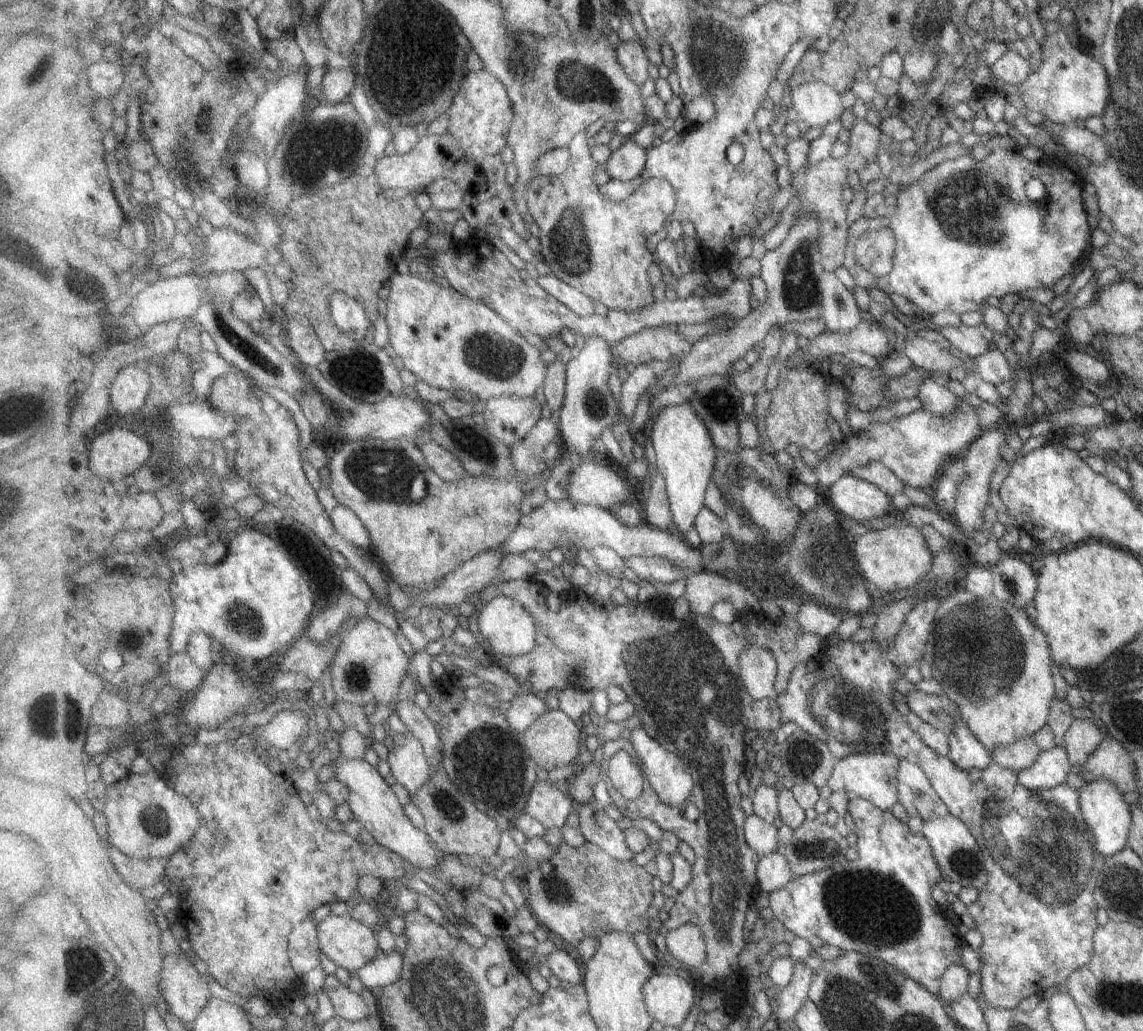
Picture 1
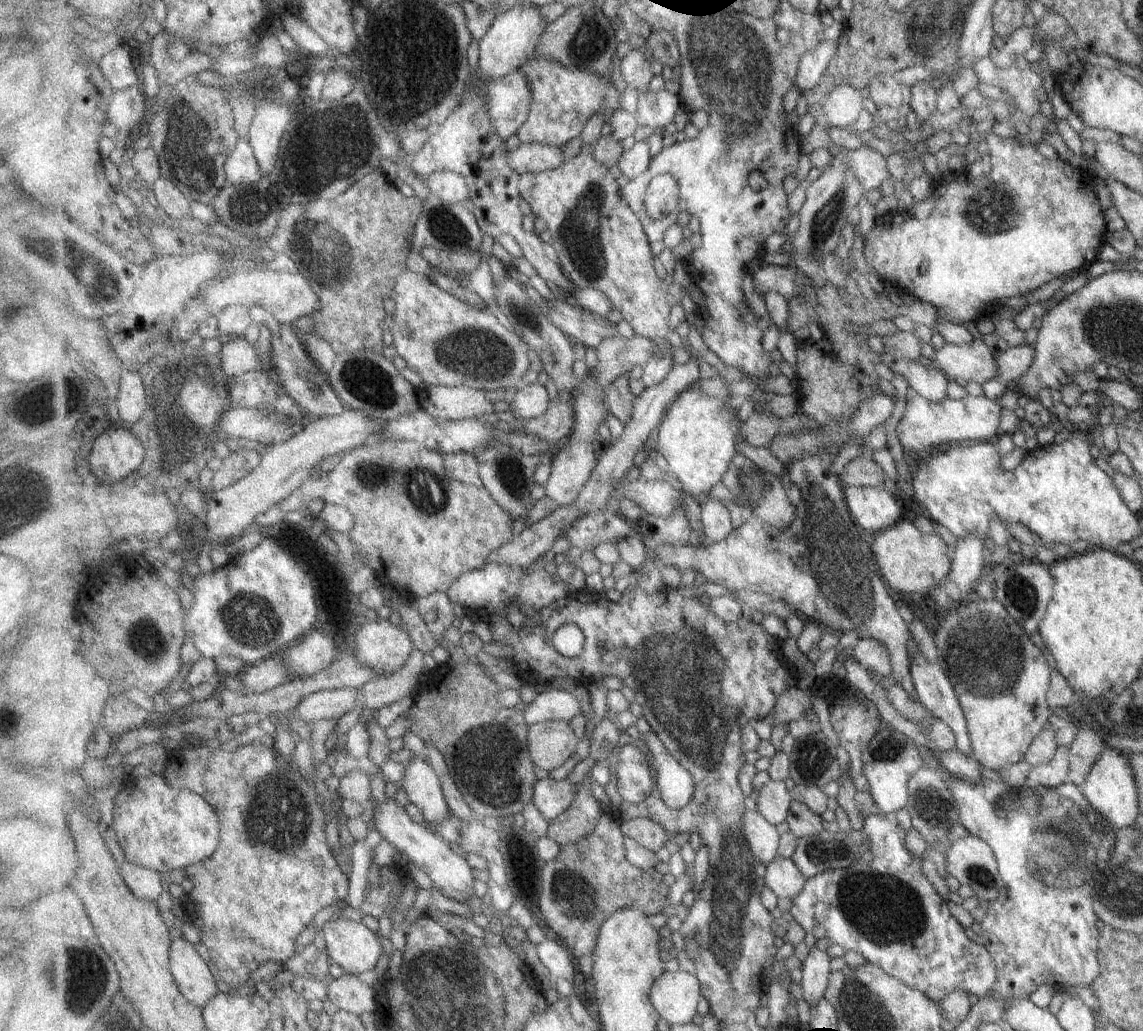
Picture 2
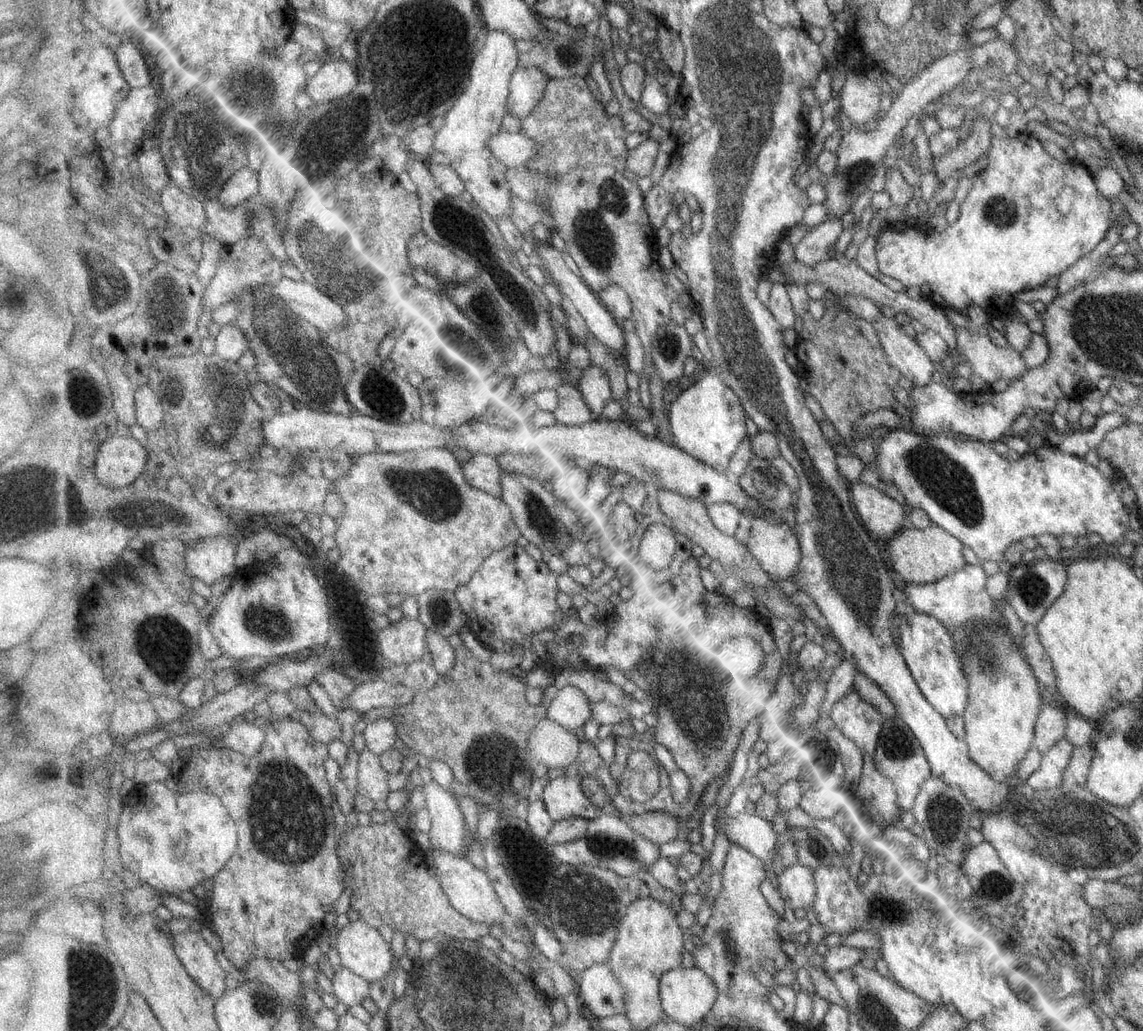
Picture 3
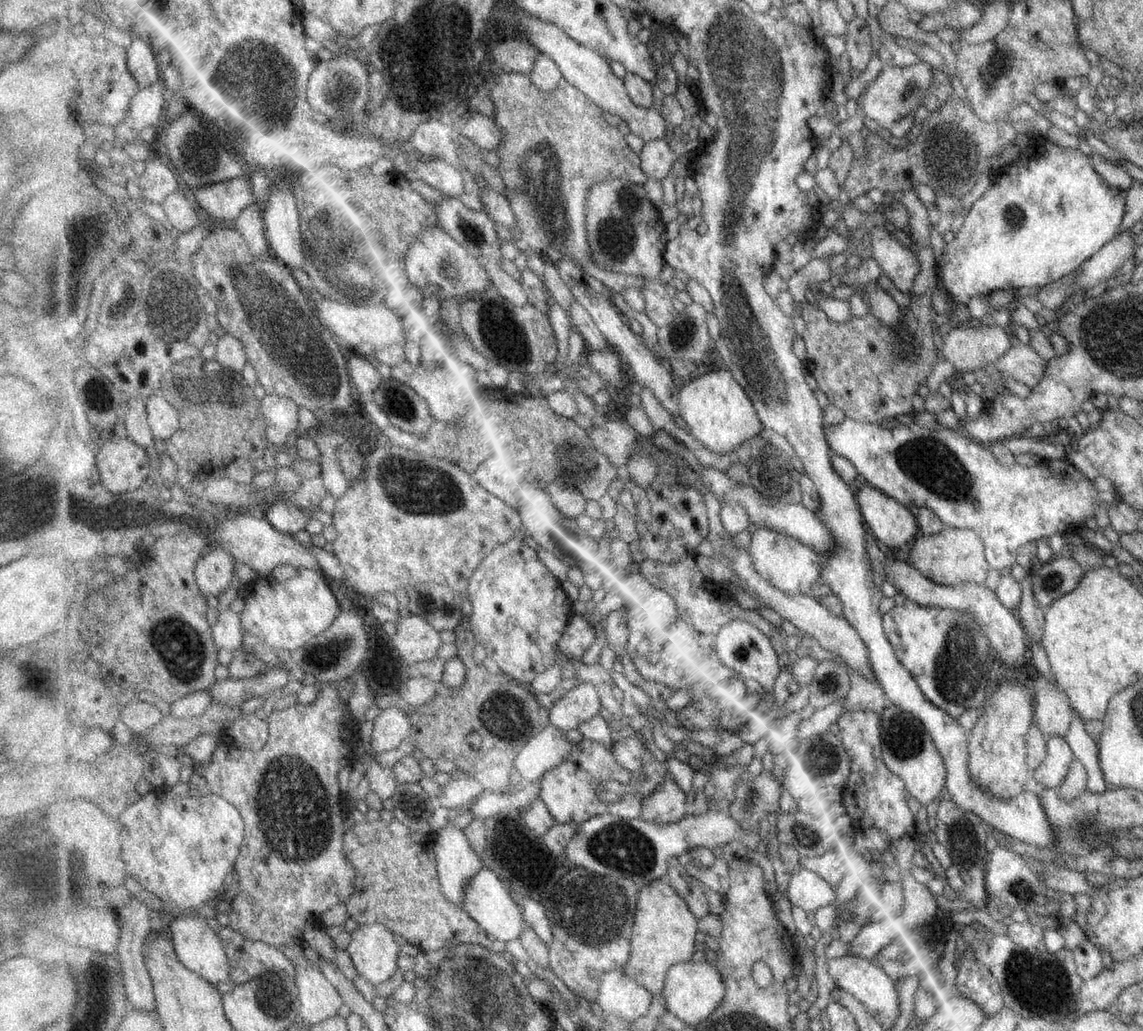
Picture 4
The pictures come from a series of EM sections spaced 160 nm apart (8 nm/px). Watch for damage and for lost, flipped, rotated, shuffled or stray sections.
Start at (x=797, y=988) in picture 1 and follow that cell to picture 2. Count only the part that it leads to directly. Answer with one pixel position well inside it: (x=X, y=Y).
(x=817, y=968)

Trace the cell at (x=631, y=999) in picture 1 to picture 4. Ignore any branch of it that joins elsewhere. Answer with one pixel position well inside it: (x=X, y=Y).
(x=665, y=932)

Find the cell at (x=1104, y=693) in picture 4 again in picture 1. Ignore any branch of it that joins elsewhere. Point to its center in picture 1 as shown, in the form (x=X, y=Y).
(x=1091, y=600)

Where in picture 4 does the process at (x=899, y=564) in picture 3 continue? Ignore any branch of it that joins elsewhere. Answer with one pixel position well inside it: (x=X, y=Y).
(x=955, y=556)

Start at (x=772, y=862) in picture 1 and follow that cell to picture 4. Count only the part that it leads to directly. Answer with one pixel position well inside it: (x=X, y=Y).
(x=808, y=890)

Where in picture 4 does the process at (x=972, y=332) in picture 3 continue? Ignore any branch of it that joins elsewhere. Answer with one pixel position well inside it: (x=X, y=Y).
(x=1021, y=364)

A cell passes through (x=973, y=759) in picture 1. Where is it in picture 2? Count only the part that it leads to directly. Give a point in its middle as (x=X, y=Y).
(x=936, y=690)

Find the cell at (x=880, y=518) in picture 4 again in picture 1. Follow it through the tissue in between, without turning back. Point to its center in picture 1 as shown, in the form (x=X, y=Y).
(x=853, y=497)

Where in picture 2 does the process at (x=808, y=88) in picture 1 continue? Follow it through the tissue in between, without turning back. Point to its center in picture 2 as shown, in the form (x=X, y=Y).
(x=844, y=107)

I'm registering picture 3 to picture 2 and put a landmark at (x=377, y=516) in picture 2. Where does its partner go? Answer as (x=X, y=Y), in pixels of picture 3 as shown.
(x=380, y=519)

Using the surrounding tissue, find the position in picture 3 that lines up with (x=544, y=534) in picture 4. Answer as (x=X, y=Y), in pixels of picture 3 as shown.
(x=543, y=535)

